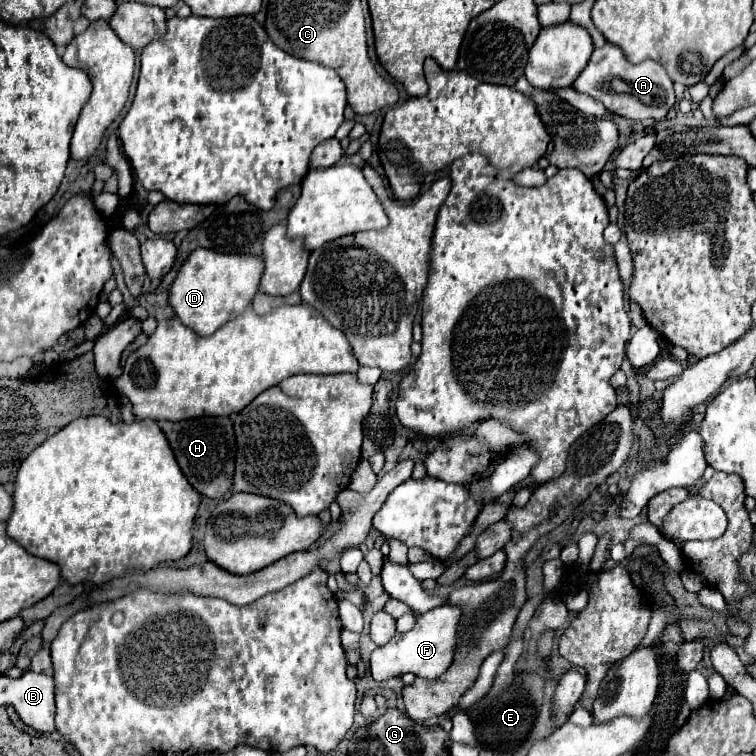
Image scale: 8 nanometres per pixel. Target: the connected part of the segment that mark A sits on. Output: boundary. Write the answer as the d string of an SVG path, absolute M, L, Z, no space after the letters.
M605 44L601 48L595 48L589 64L583 68L583 72L573 82L573 88L577 92L583 92L595 100L599 100L611 114L629 118L629 120L663 120L675 104L675 92L673 82L667 76L667 70L655 62L645 60L641 64L631 64L625 60L623 52L615 44Z

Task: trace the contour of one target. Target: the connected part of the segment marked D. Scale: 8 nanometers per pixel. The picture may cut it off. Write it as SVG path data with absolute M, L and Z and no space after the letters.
M197 248L191 252L187 262L181 266L177 278L173 280L169 290L169 304L187 328L201 336L209 336L235 316L243 314L245 308L249 308L253 296L259 290L263 268L265 262L261 256L221 254Z

